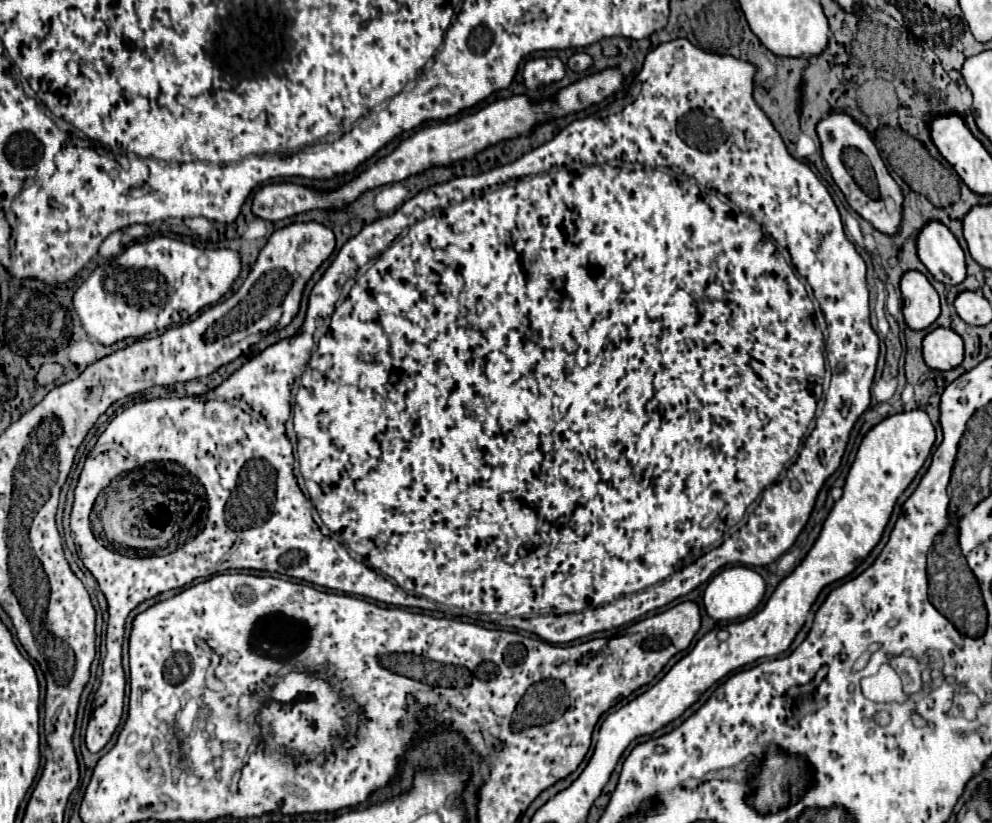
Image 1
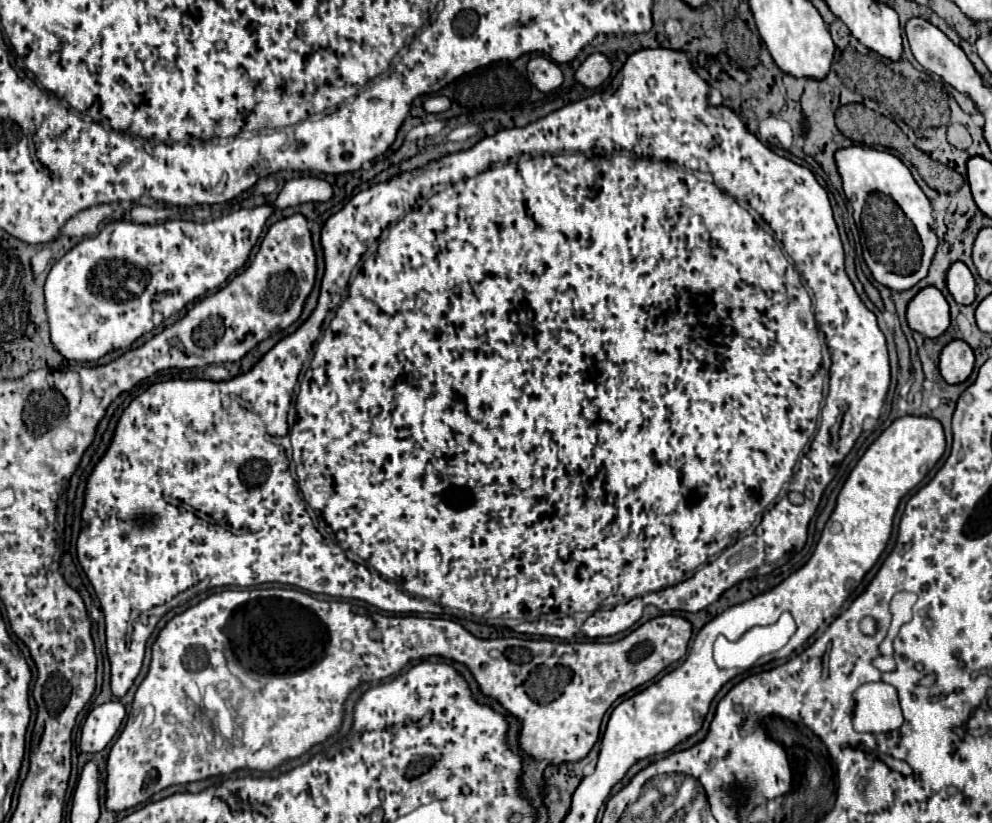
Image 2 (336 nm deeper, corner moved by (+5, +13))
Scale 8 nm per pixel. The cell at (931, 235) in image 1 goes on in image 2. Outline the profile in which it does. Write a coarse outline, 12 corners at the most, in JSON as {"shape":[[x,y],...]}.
{"shape":[[963,261],[947,269],[947,289],[957,303],[973,303],[975,279]]}

